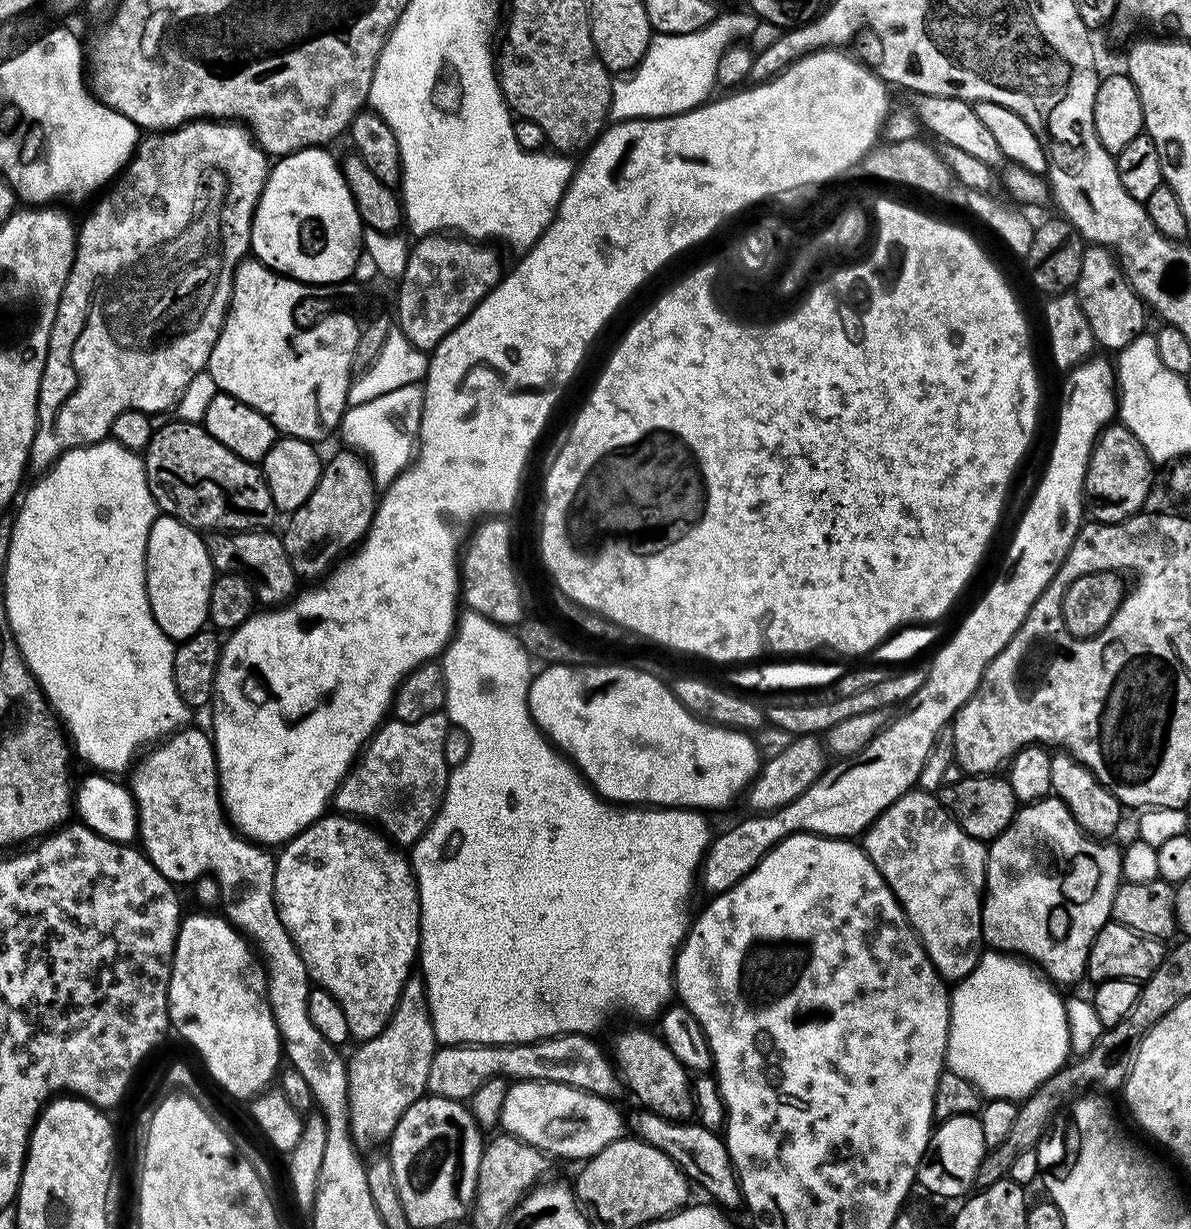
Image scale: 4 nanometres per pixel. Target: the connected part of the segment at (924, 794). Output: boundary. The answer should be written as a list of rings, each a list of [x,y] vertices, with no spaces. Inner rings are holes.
[[[913,790],[902,794],[902,798],[891,804],[868,831],[863,833],[862,847],[870,862],[874,862],[878,874],[882,874],[882,878],[890,886],[896,901],[902,906],[926,954],[932,959],[936,973],[945,982],[964,980],[974,971],[981,957],[979,951],[972,951],[975,950],[976,943],[979,945],[982,940],[980,906],[984,899],[988,861],[985,841],[967,836],[931,791]]]

